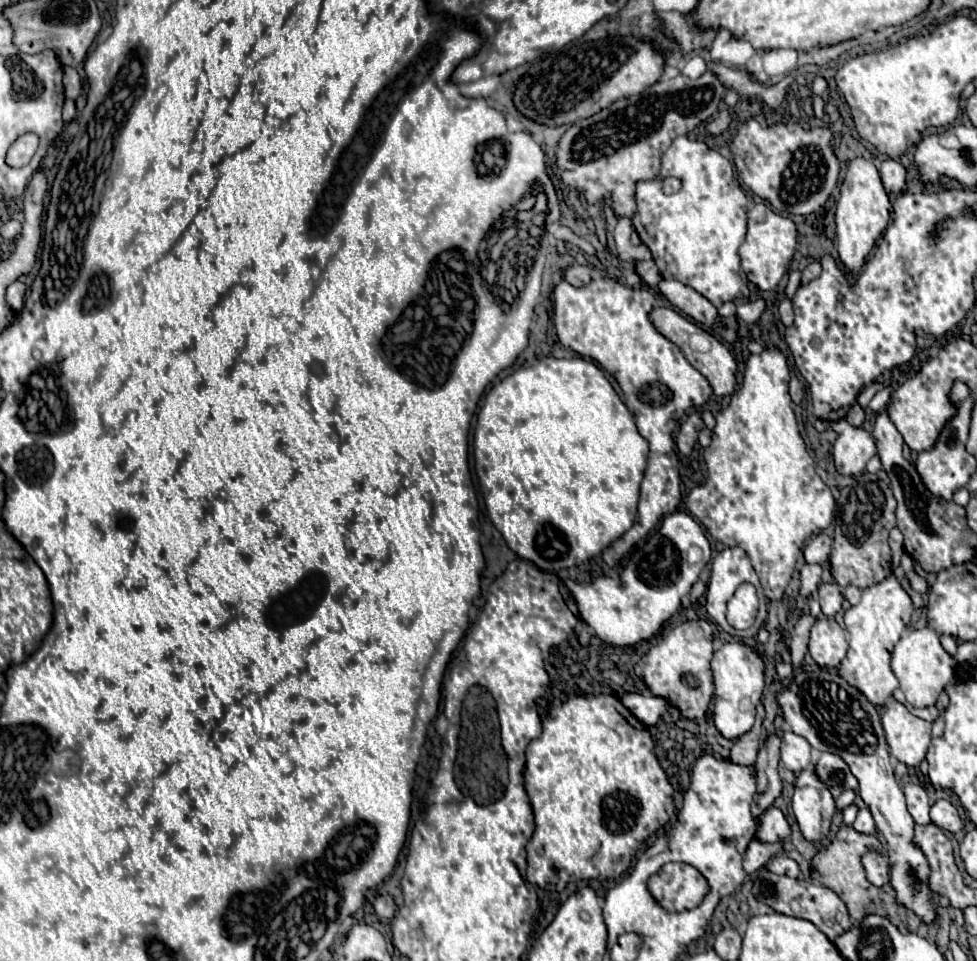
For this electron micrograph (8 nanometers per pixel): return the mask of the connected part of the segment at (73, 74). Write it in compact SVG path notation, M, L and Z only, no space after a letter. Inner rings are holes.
M62 67L64 69L64 95L66 99L76 99L80 95L80 89L82 89L82 81L80 81L80 75L74 67Z

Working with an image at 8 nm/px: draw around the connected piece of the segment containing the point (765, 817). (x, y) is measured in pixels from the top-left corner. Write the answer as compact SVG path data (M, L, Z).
M762 813L758 817L756 839L760 843L784 841L790 835L790 825L782 813Z

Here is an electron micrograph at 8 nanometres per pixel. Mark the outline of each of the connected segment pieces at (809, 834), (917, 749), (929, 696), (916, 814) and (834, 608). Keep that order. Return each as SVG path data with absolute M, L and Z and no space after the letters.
M802 771L798 775L792 809L804 839L822 841L828 835L836 807L832 795L814 771Z
M892 699L882 715L890 755L908 767L918 767L930 745L930 723L912 715L906 705Z
M922 627L906 633L892 651L892 673L900 681L900 689L906 695L906 701L914 707L932 707L938 701L938 695L954 679L956 659L940 645L940 635L932 627Z
M906 783L904 785L904 795L906 795L908 811L914 817L914 821L920 823L920 825L930 823L930 801L928 801L926 791L920 785Z
M824 583L820 585L820 607L826 617L834 617L842 609L844 601L844 589L836 583Z

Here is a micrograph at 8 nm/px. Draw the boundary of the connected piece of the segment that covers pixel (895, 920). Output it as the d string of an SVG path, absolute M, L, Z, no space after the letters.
M842 827L838 831L836 839L828 845L828 849L818 853L812 859L812 879L820 881L824 887L832 889L846 903L848 913L850 913L852 919L862 921L866 915L874 913L874 915L882 915L882 917L890 919L892 925L896 925L902 933L908 933L908 931L914 933L920 927L920 919L914 913L908 913L908 909L896 905L892 887L890 885L874 887L866 879L866 873L864 873L864 867L862 867L862 855L868 853L868 851L882 853L882 849L884 847L882 847L882 843L876 835L864 835L864 833L858 833L852 827Z

